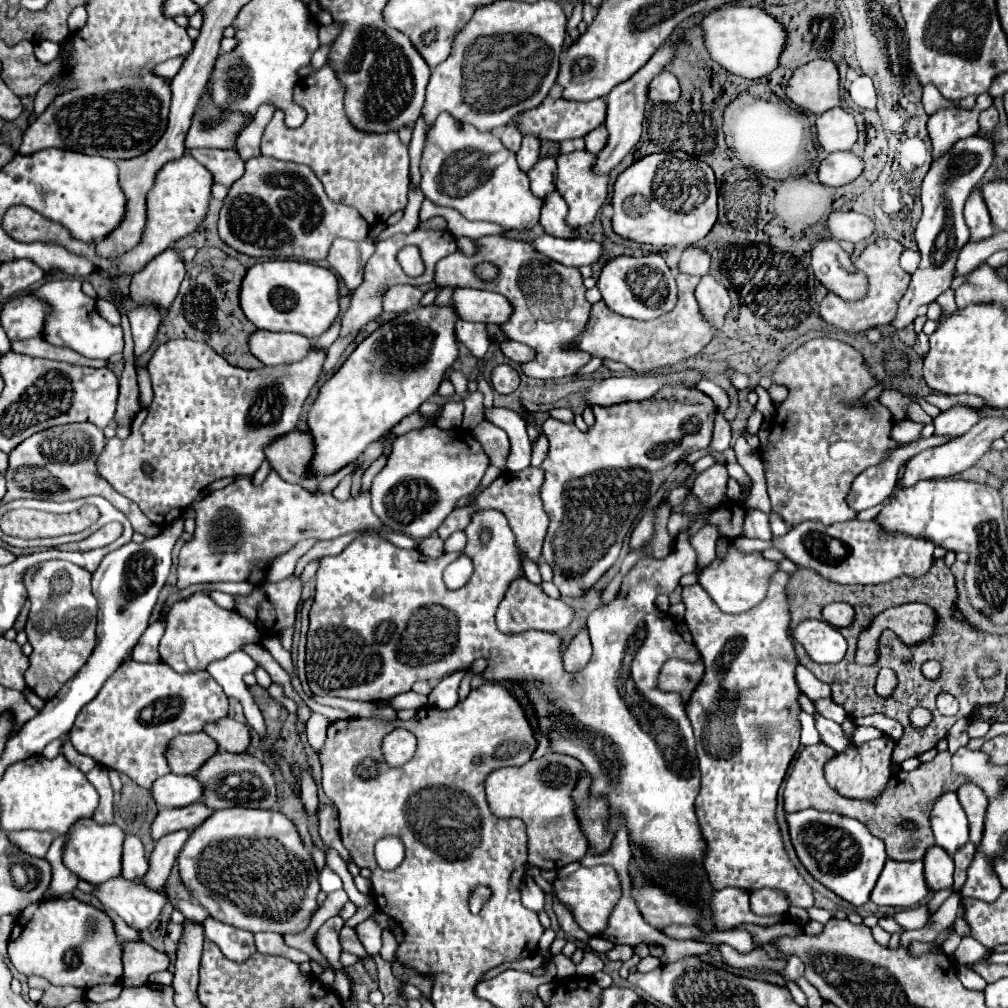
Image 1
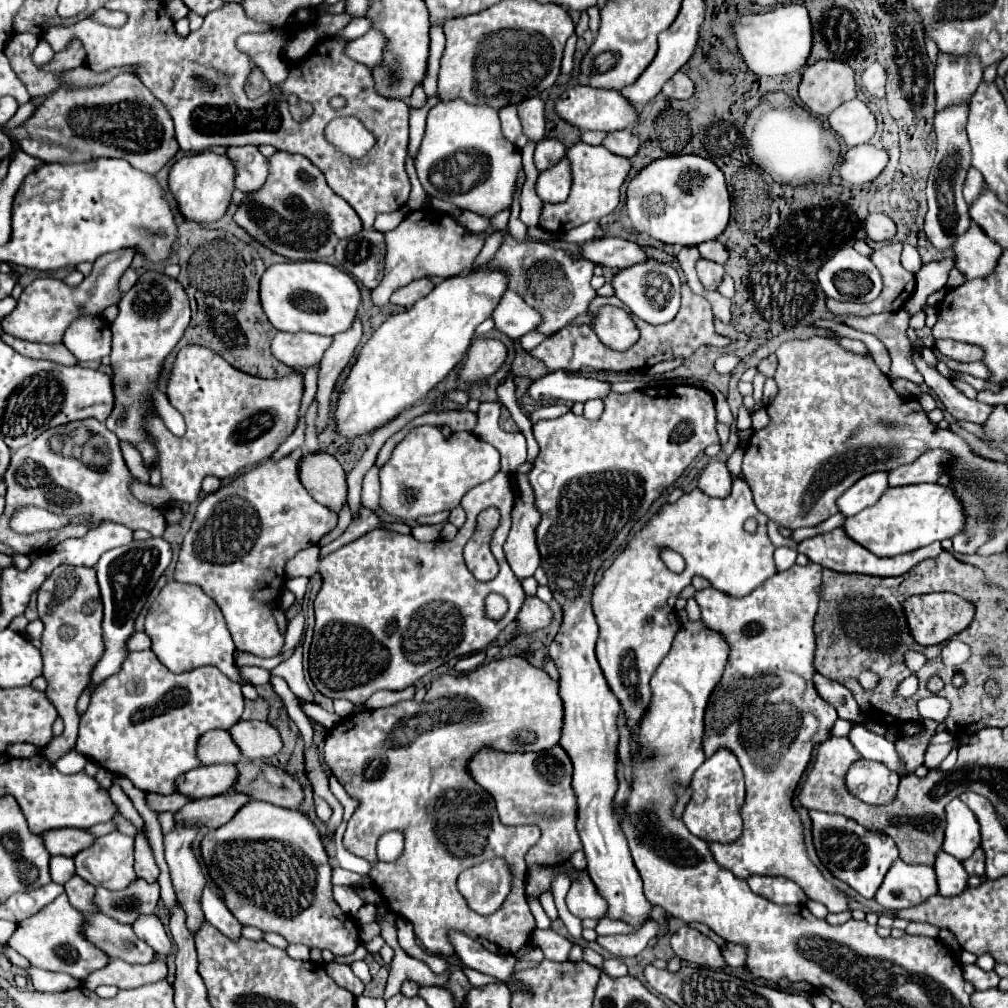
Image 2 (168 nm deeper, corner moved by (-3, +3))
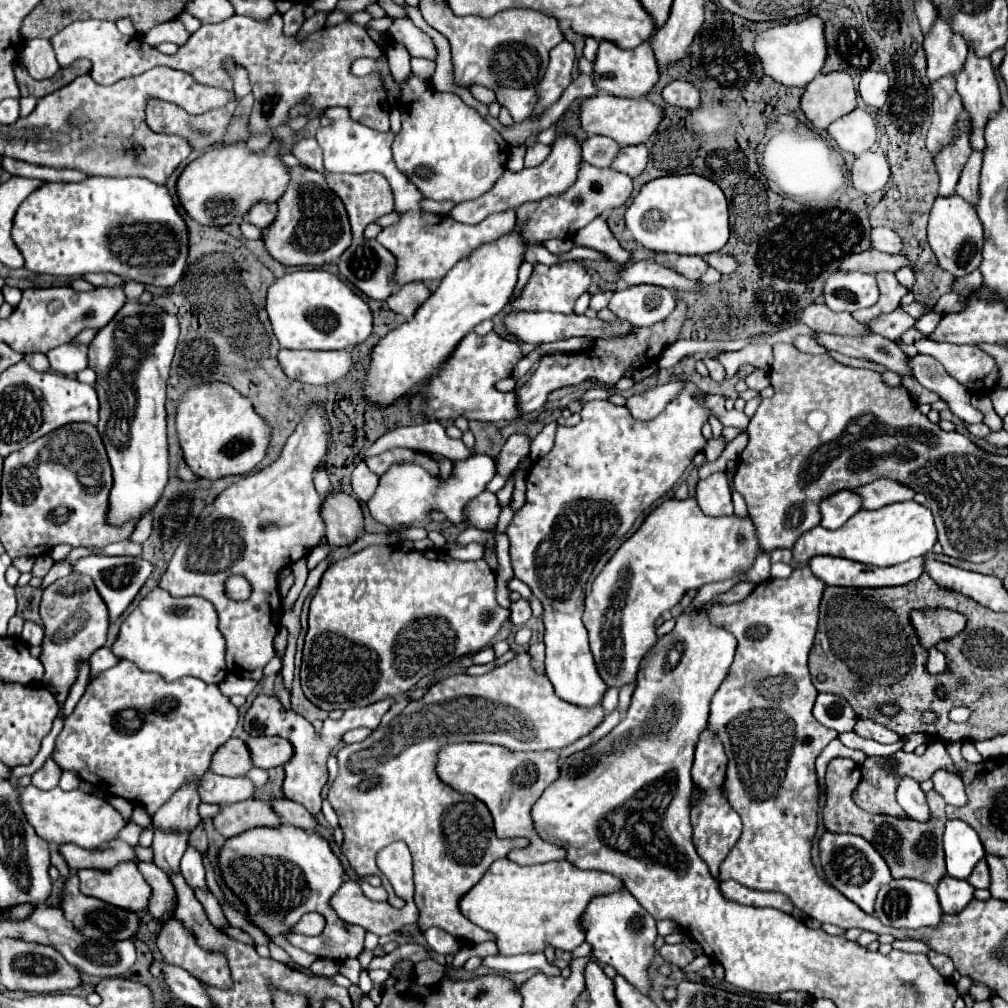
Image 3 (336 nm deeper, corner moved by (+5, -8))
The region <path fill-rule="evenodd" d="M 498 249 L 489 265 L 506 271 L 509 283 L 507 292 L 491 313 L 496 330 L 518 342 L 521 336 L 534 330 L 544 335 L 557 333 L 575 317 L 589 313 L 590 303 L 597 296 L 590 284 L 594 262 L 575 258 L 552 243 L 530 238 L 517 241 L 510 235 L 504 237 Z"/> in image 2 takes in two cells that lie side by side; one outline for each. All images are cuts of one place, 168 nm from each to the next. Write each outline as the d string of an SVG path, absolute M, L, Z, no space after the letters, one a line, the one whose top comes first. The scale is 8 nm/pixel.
M510 235L504 237L498 249L489 265L506 271L508 289L519 294L528 306L540 312L542 323L537 328L538 332L552 335L580 314L589 313L590 303L597 296L590 284L596 266L594 262L582 257L575 258L565 250L555 248L552 243L530 238L517 241Z
M509 289L493 309L491 317L494 328L516 342L521 336L537 331L542 323L540 312L536 312L519 294Z

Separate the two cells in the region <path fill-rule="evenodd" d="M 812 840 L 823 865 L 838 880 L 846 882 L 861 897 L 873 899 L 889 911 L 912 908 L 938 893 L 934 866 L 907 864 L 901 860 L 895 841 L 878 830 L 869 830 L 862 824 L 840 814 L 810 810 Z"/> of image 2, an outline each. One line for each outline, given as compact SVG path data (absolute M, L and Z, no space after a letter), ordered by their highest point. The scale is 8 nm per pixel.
M810 810L809 815L813 826L812 840L823 865L838 880L846 882L857 891L861 897L873 899L887 871L900 857L893 838L878 830L869 830L855 820L840 814Z
M899 857L893 866L891 866L891 869L887 871L887 875L885 875L883 883L881 883L874 898L880 906L894 912L917 906L926 901L929 897L933 897L934 894L937 894L938 890L934 866L907 864Z

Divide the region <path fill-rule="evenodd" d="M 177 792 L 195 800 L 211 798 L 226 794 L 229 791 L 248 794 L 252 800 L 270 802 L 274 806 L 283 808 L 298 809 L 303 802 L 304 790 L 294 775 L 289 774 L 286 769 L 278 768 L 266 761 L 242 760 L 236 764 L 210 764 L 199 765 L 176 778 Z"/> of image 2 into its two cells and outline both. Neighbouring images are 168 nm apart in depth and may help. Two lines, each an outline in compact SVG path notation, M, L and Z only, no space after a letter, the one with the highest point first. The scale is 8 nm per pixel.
M242 760L236 762L239 779L233 791L248 794L252 800L270 802L274 806L298 809L304 790L294 775L266 761Z
M236 764L199 765L176 778L177 792L195 800L226 794L239 779Z

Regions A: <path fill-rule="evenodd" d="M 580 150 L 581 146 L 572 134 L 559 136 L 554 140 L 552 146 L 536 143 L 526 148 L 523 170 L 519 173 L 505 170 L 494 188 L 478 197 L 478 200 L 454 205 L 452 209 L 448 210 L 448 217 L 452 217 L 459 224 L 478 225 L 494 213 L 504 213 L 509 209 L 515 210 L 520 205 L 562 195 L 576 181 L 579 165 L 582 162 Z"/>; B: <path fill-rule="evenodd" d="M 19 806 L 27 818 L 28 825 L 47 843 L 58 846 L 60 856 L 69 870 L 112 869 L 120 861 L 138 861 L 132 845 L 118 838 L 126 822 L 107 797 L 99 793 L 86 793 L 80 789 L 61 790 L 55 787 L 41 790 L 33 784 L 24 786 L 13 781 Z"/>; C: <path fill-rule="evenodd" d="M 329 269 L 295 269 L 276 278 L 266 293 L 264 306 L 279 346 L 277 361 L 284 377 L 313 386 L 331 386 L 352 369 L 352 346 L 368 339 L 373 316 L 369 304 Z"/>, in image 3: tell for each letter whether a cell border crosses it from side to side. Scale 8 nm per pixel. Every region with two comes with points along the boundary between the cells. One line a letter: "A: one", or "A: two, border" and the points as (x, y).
A: two, border (552, 146), (548, 155), (540, 163), (524, 168)
B: two, border (117, 838), (103, 841), (93, 848), (85, 848), (74, 842), (64, 842), (57, 845)
C: two, border (282, 348), (316, 349), (349, 349)

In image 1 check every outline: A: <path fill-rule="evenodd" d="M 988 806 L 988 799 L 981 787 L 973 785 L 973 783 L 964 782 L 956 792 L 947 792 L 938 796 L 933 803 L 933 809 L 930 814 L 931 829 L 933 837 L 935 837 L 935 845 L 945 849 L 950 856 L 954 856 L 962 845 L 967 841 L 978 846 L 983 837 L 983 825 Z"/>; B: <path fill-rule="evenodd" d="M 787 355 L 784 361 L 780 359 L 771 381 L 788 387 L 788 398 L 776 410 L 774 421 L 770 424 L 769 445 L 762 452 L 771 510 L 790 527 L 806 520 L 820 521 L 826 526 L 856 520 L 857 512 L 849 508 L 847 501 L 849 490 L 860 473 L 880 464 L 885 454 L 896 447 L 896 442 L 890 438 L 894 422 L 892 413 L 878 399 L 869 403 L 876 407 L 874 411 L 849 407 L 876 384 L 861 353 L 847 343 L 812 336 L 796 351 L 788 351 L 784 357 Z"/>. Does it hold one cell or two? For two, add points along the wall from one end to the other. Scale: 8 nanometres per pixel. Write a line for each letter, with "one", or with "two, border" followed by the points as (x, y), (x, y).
A: two, border (956, 792), (955, 796), (966, 816), (969, 840)
B: one

